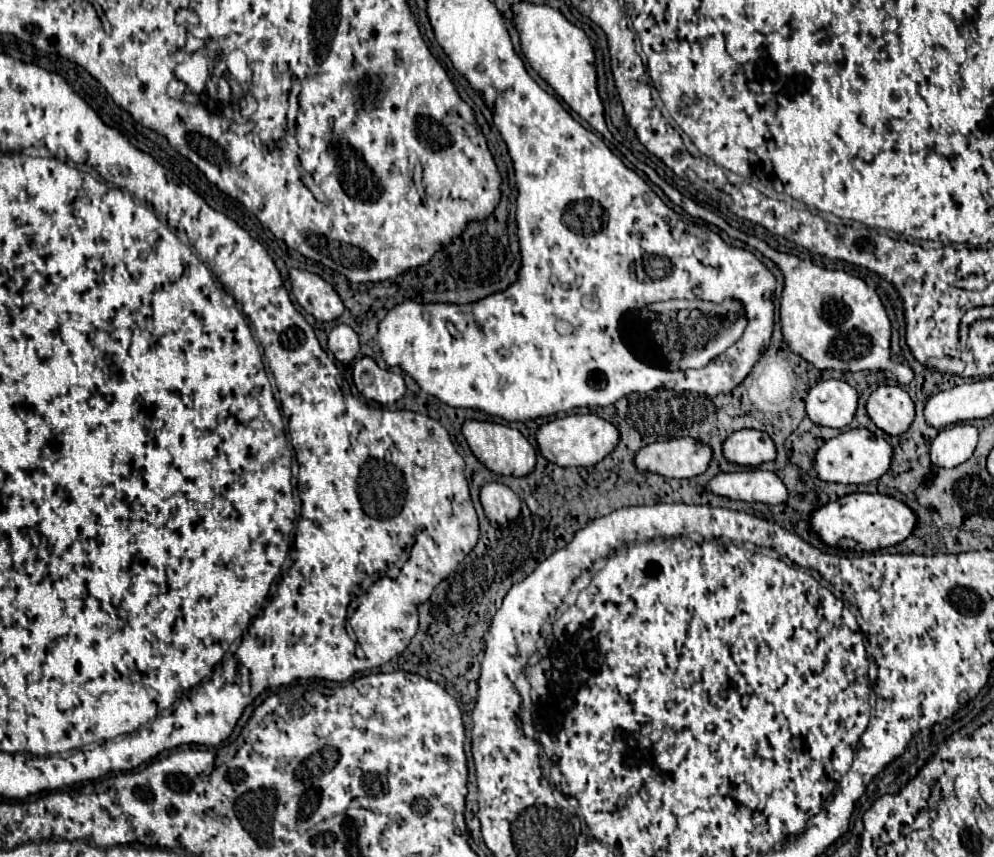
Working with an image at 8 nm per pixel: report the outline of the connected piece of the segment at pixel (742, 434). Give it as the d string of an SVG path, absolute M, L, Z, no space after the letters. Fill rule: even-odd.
M739 430L725 440L723 454L729 462L741 464L741 466L759 466L763 462L775 460L777 450L767 432Z

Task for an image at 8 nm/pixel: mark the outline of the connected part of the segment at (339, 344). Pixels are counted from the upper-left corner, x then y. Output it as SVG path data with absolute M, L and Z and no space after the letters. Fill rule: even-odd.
M337 324L331 334L329 334L329 342L327 348L333 352L333 356L339 362L351 362L357 352L359 352L359 338L355 334L353 328L349 328L347 324Z

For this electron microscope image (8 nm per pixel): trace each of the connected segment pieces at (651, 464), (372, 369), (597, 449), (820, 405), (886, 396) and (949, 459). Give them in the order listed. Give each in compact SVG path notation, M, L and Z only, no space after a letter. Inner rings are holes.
M675 438L655 442L637 452L635 464L639 470L655 472L667 478L693 478L707 470L711 448L695 438Z
M363 356L353 364L353 382L355 388L367 398L381 406L393 404L403 398L405 382L401 374L393 370L383 370L375 364L373 358Z
M573 414L543 424L537 430L537 444L541 454L557 466L593 466L615 450L619 444L619 430L599 416Z
M821 380L807 396L807 416L829 428L845 428L857 410L859 394L843 380Z
M879 386L867 400L869 418L887 434L903 434L913 418L915 404L911 396L899 386Z
M955 424L937 434L931 446L931 462L941 468L963 464L977 446L977 428L971 424Z

